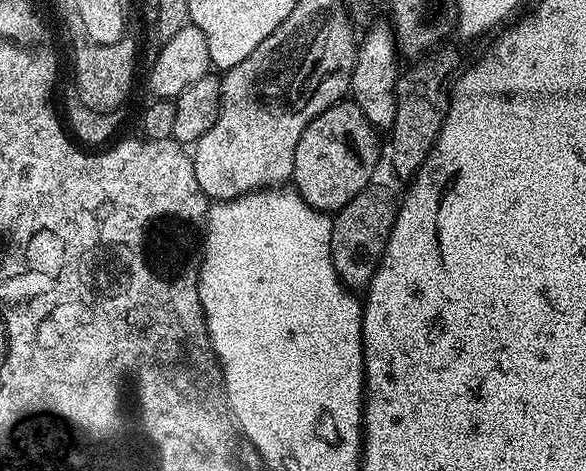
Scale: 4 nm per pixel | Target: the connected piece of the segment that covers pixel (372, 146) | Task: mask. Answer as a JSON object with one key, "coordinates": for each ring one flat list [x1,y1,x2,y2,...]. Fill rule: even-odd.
{"coordinates":[[348,98,318,114,302,130,302,138,298,138,298,147,294,150,291,183,308,207,335,214,350,198,373,183,372,175,380,160,380,144,375,135,360,107]]}

